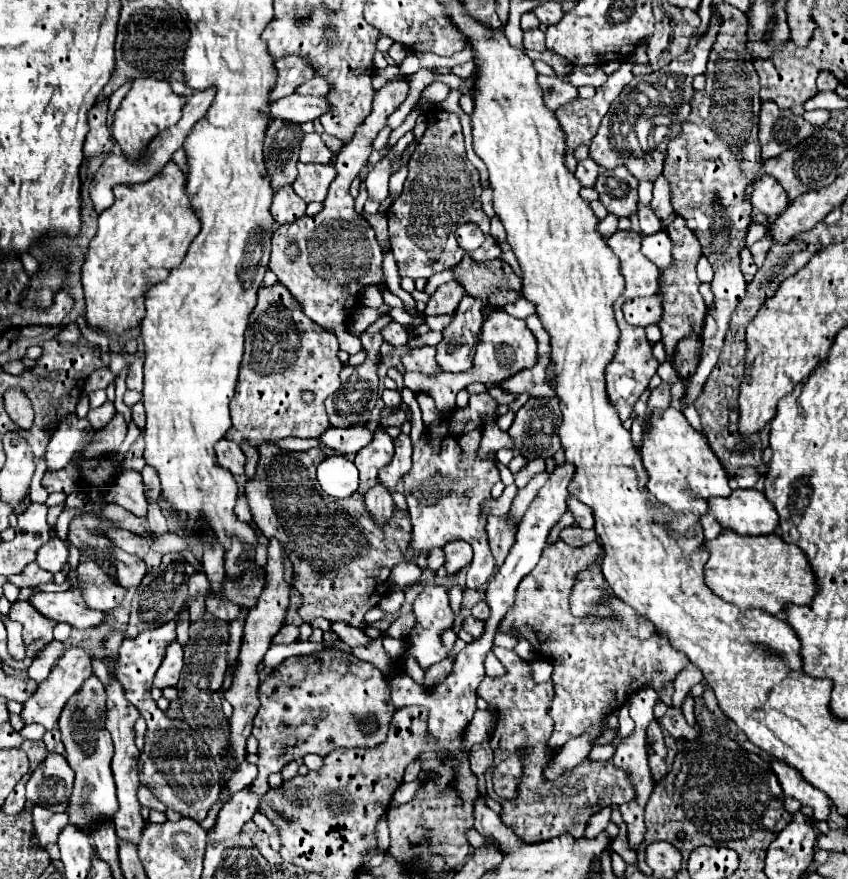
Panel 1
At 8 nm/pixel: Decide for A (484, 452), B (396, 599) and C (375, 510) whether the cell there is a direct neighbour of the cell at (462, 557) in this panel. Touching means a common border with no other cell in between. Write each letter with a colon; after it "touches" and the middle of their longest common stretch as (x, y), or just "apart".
A: apart
B: apart
C: apart

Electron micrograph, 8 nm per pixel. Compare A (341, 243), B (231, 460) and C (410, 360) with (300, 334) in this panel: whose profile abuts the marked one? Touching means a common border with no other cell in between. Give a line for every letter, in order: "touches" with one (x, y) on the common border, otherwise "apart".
A: touches (309, 316)
B: touches (232, 440)
C: apart

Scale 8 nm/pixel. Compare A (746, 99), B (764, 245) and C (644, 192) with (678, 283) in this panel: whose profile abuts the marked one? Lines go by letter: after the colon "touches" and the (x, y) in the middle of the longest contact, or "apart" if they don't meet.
A: touches (692, 233)
B: apart
C: apart

